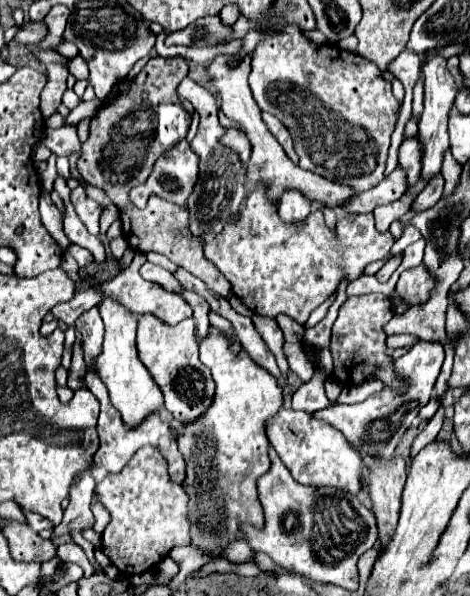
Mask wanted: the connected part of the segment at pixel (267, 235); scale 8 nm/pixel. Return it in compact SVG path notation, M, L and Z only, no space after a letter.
M258 187L242 205L238 221L228 223L220 235L214 237L214 241L204 245L204 255L216 263L216 267L224 273L224 277L232 285L232 293L254 313L276 317L278 313L286 313L298 323L306 323L308 315L324 303L338 287L340 277L348 277L348 281L362 275L364 267L368 263L380 261L388 255L394 237L390 233L378 233L374 227L372 213L368 215L352 215L344 217L336 225L336 235L326 227L322 211L312 211L312 215L306 217L302 223L286 225L280 221L276 207L264 199L264 187Z

